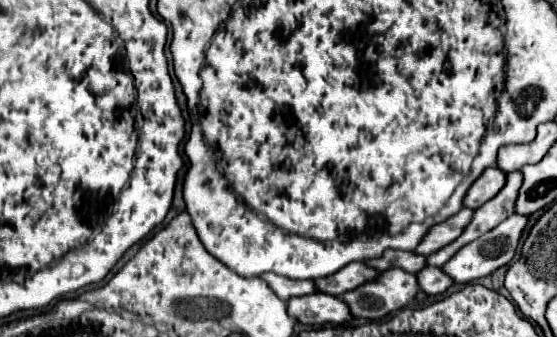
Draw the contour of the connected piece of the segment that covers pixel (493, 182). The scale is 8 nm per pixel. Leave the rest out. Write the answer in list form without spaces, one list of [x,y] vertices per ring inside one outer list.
[[[486,168],[480,178],[468,188],[466,196],[464,196],[464,208],[478,208],[482,206],[484,202],[488,202],[490,198],[494,198],[500,188],[504,186],[504,172],[498,170],[498,168]]]

